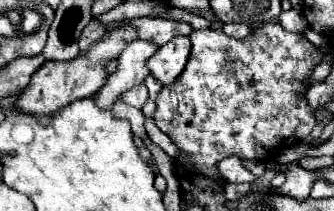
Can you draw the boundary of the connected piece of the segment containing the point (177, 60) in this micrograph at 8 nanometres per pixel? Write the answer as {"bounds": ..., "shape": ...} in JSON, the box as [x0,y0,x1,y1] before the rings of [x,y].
{"bounds":[148,37,190,85],"shape":[[[176,37],[162,45],[150,59],[148,69],[150,75],[156,77],[162,85],[174,83],[174,79],[184,71],[184,65],[190,55],[190,39],[188,37]]]}

